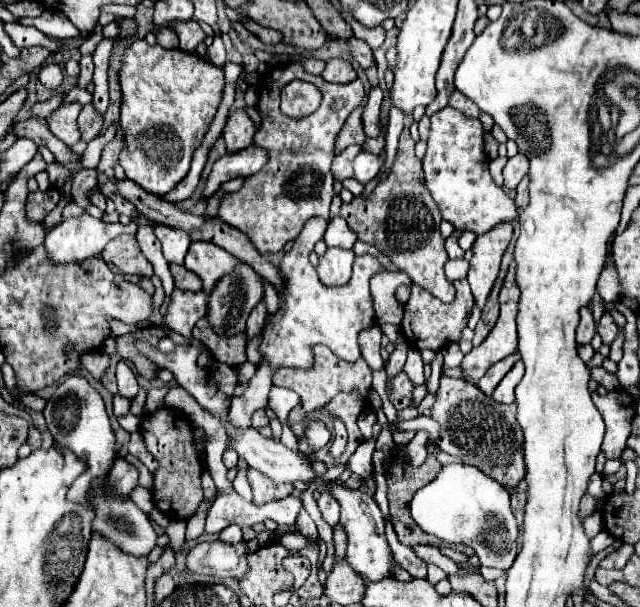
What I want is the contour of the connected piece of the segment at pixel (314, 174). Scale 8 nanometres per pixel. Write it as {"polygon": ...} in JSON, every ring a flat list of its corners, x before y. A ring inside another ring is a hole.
{"polygon":[[298,61,268,71,260,83,258,111,262,117,262,127,254,137,254,145,268,149,270,161,262,171,250,175,240,191,226,195,224,203,220,205,218,217,224,223,246,233,260,253,282,251,288,241,294,241,300,235,304,223,310,217,322,215,328,219,328,207,334,197,334,179,330,173,330,163,334,159,334,141,348,115,362,105,364,97,366,93,360,79,344,85,328,83,320,75,306,73,302,63],[294,79,308,81,322,93,320,107,302,119,292,119,280,111,280,87],[334,99,346,99,346,105,340,111,332,111,330,105]]}

